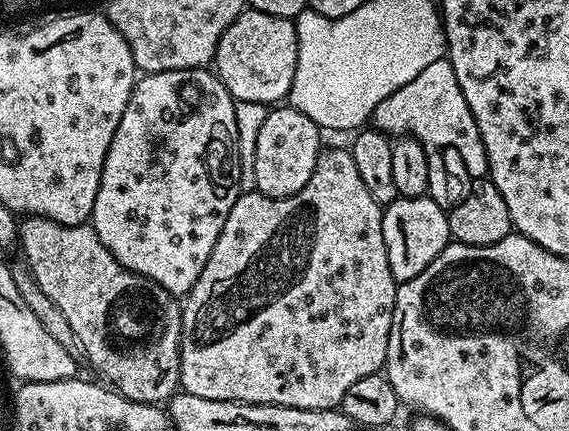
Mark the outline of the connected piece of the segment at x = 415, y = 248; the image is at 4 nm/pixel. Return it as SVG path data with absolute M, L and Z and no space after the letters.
M399 196L385 203L382 211L382 231L384 248L388 252L388 268L392 268L395 283L401 284L420 276L445 246L450 245L449 213L431 196Z

